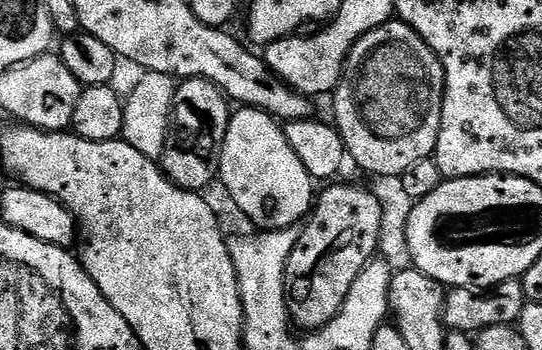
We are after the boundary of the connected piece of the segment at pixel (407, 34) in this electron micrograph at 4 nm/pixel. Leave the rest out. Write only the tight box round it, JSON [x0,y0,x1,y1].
[333,18,443,178]

